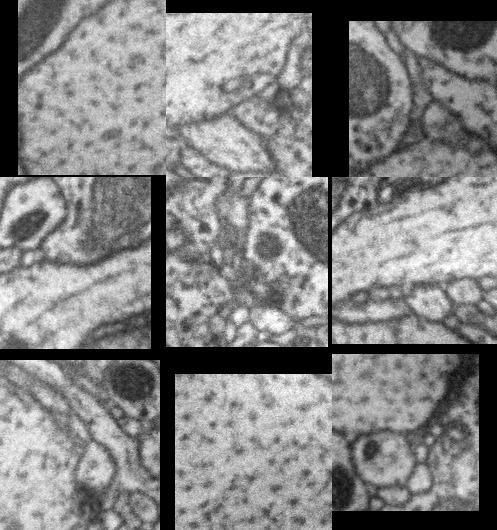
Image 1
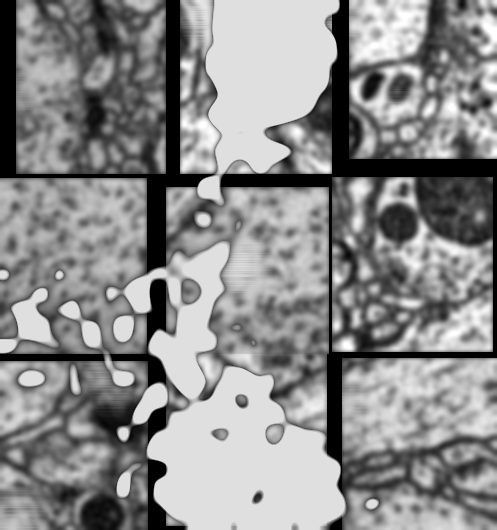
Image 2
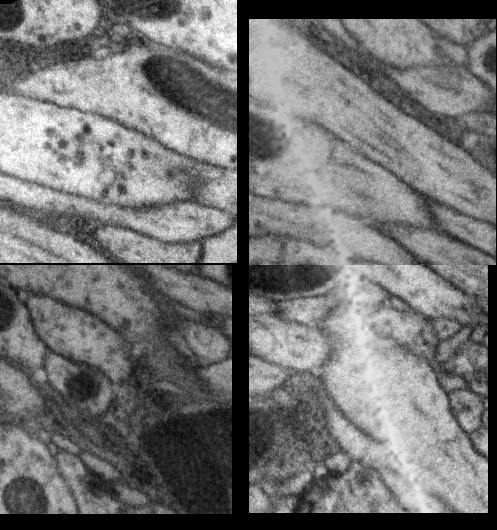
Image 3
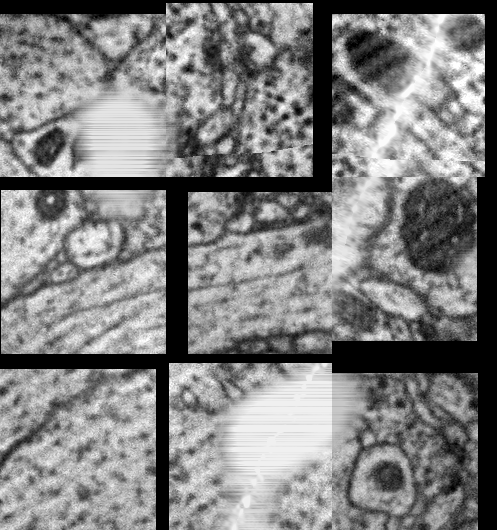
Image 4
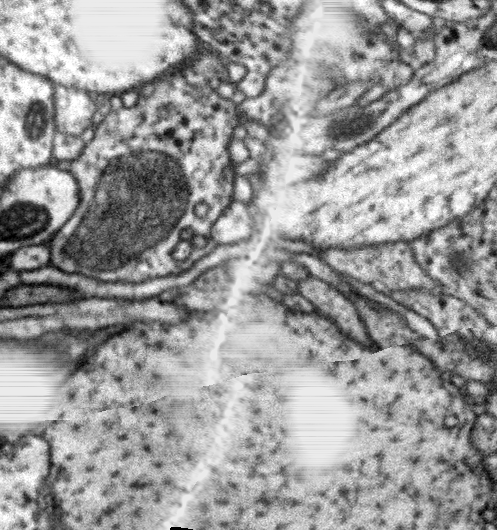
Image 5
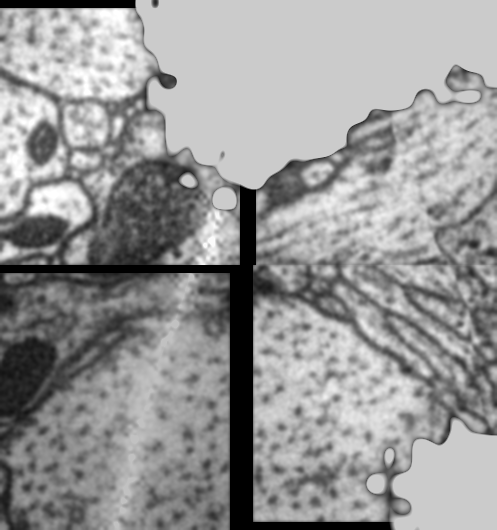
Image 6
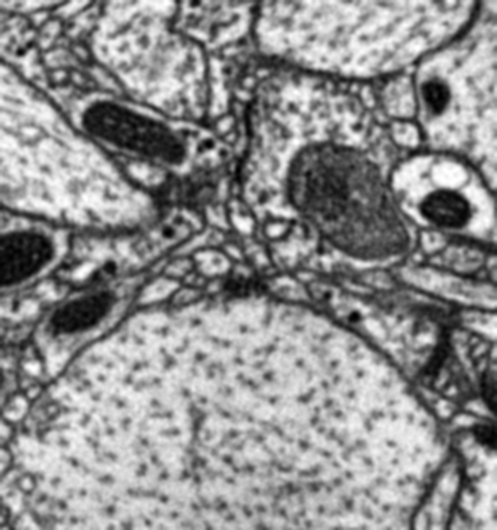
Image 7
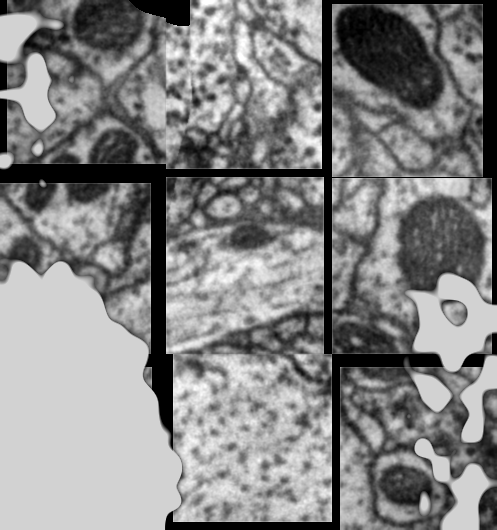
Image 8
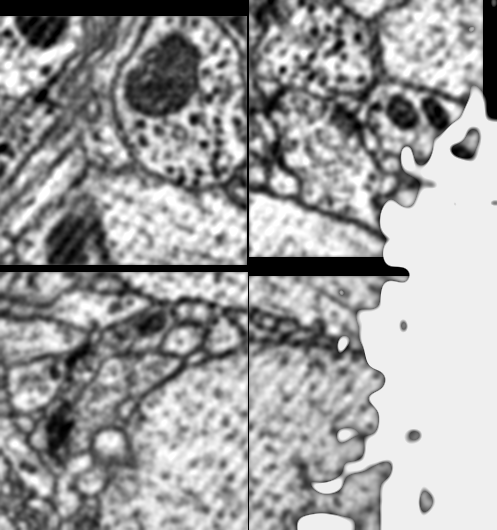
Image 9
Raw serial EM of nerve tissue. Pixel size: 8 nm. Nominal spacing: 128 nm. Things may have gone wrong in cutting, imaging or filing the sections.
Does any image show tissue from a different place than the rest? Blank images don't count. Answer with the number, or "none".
3

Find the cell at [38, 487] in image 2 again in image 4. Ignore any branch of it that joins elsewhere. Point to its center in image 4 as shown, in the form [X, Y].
[351, 317]

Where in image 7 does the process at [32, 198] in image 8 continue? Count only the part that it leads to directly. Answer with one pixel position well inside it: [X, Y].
[397, 96]

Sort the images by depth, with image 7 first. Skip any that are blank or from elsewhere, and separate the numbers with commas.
7, 5, 6, 1, 2, 9, 4, 8

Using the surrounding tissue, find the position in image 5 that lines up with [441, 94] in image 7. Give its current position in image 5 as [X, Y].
[27, 104]

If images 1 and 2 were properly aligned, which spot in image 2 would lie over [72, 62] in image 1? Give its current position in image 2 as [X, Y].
[206, 235]

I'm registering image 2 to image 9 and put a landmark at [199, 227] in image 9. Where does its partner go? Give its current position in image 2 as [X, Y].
[446, 362]

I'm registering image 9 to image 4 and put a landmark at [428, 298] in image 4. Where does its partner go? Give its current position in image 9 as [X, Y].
[78, 308]

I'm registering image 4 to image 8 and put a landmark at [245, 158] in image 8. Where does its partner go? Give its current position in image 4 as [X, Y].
[246, 161]

